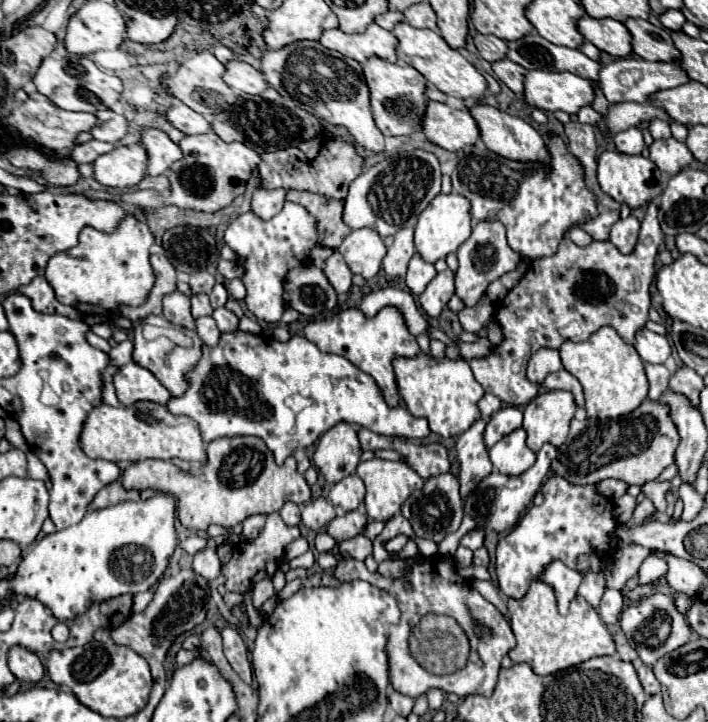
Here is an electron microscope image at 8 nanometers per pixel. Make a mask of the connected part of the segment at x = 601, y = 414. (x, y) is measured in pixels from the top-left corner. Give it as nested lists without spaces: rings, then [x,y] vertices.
[[[601,327],[585,341],[565,341],[559,347],[563,367],[579,379],[585,393],[587,417],[613,419],[635,411],[647,397],[647,377],[643,361],[633,345],[625,343],[615,329]]]

